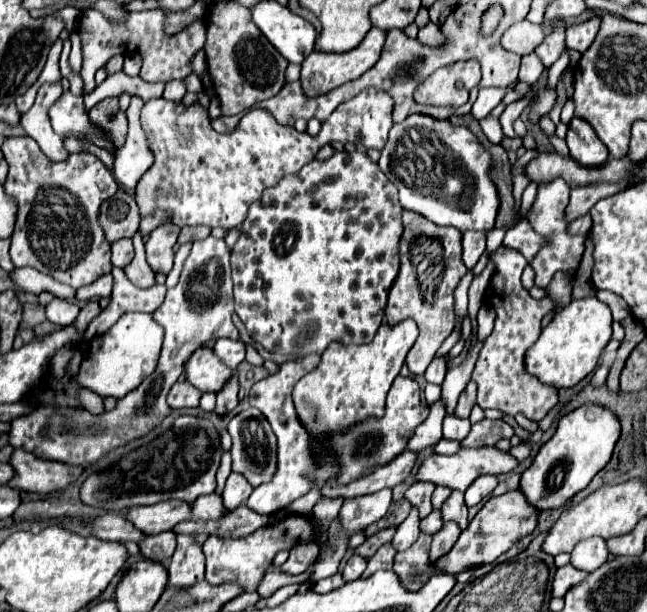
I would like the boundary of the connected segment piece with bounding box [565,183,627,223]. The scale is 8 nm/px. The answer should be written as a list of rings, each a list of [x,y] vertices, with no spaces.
[[[595,183],[595,185],[571,189],[571,199],[569,199],[569,205],[565,209],[567,223],[575,221],[581,215],[587,215],[589,209],[599,199],[609,197],[609,195],[613,195],[613,193],[617,193],[619,189],[625,189],[625,187],[627,187],[627,183]]]

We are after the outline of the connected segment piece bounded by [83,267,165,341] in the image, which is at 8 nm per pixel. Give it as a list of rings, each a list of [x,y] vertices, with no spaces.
[[[113,267],[115,287],[109,305],[89,323],[89,327],[83,333],[85,341],[91,341],[95,337],[101,337],[125,311],[151,313],[155,311],[165,297],[165,285],[155,283],[149,289],[139,289],[129,283],[125,273],[119,267]]]

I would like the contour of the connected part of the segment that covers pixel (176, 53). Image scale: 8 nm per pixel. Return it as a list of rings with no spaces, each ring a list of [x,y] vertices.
[[[79,9],[79,37],[83,47],[83,69],[81,77],[85,83],[85,93],[89,93],[95,87],[95,73],[113,57],[113,55],[129,55],[139,53],[143,57],[141,77],[145,81],[171,81],[171,79],[183,79],[191,73],[189,61],[205,43],[205,19],[197,17],[191,25],[187,25],[183,31],[175,35],[165,33],[165,11],[163,9],[151,9],[151,11],[139,11],[131,13],[129,25],[111,25],[105,15],[101,15],[97,9]]]

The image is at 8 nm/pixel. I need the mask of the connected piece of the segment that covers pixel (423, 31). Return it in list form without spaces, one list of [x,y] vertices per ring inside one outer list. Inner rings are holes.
[[[429,21],[425,27],[419,29],[419,35],[417,37],[419,37],[421,43],[425,41],[427,45],[435,45],[435,41],[437,41],[437,25]]]

